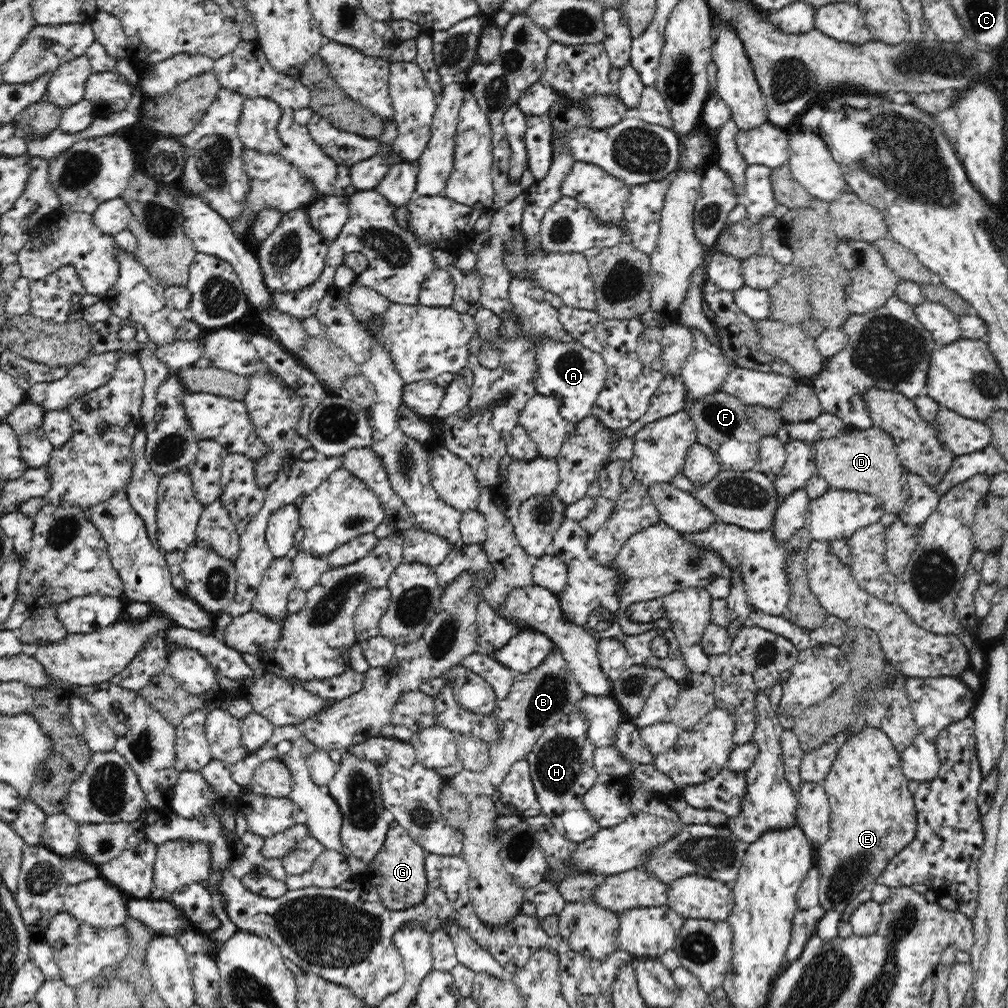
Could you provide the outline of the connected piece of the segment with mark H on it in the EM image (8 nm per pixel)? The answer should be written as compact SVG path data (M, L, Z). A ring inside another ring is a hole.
M579 709L562 717L560 722L546 727L532 750L522 756L528 761L528 770L539 805L540 815L546 816L556 831L567 840L578 844L591 838L601 829L596 818L583 806L583 797L596 783L600 774L594 768L595 746L588 740L588 722Z

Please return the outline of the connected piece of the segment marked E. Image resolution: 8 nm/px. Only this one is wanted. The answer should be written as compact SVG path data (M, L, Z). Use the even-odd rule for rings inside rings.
M863 728L851 736L838 751L830 773L821 782L829 799L831 809L830 832L824 845L815 846L814 866L820 873L818 886L817 914L834 910L842 914L846 905L862 892L863 888L879 881L886 865L901 852L914 838L916 832L914 798L908 790L908 778L903 774L900 753L894 749L882 729Z

